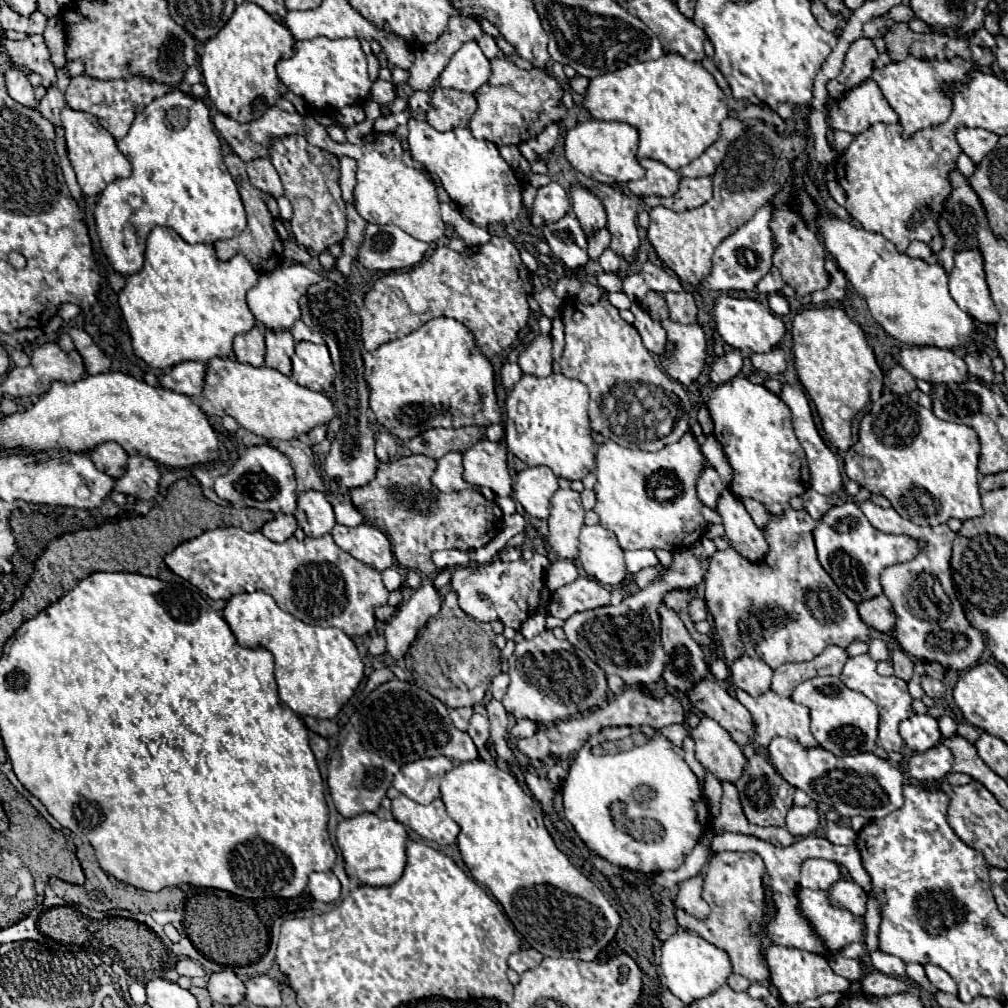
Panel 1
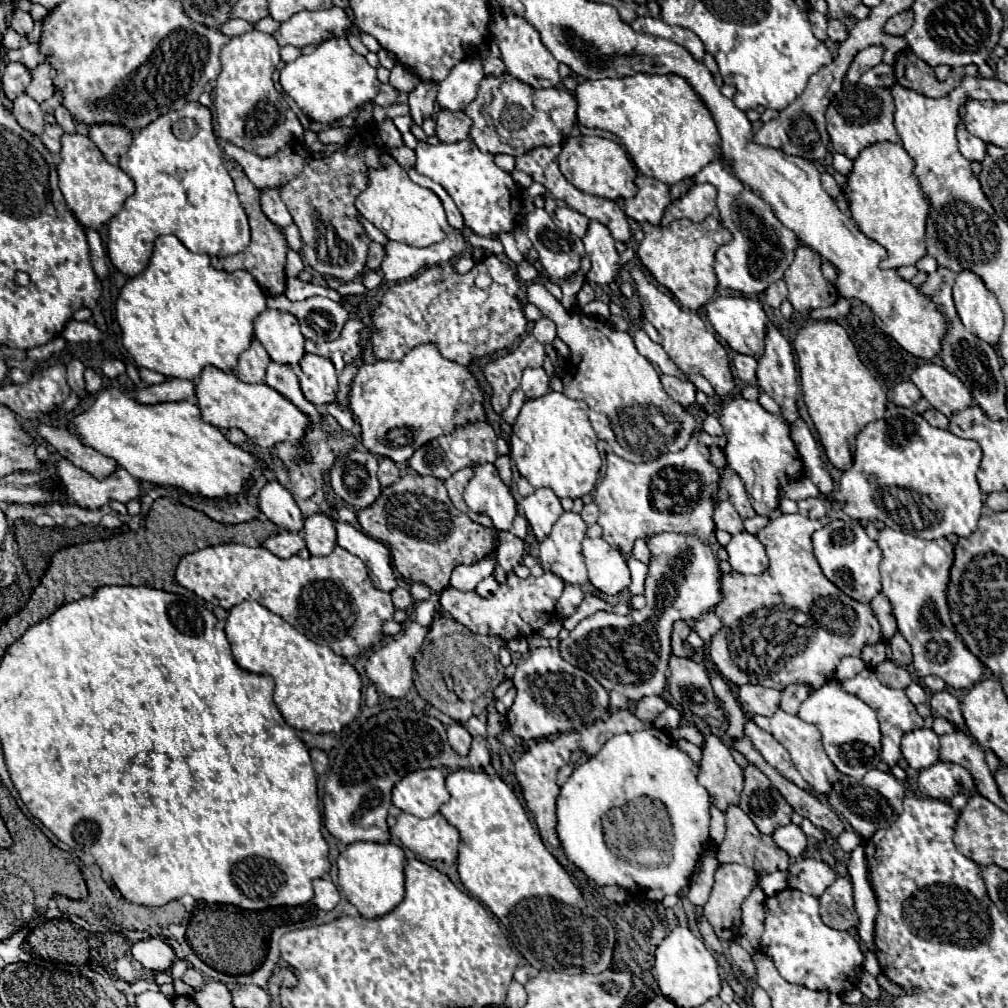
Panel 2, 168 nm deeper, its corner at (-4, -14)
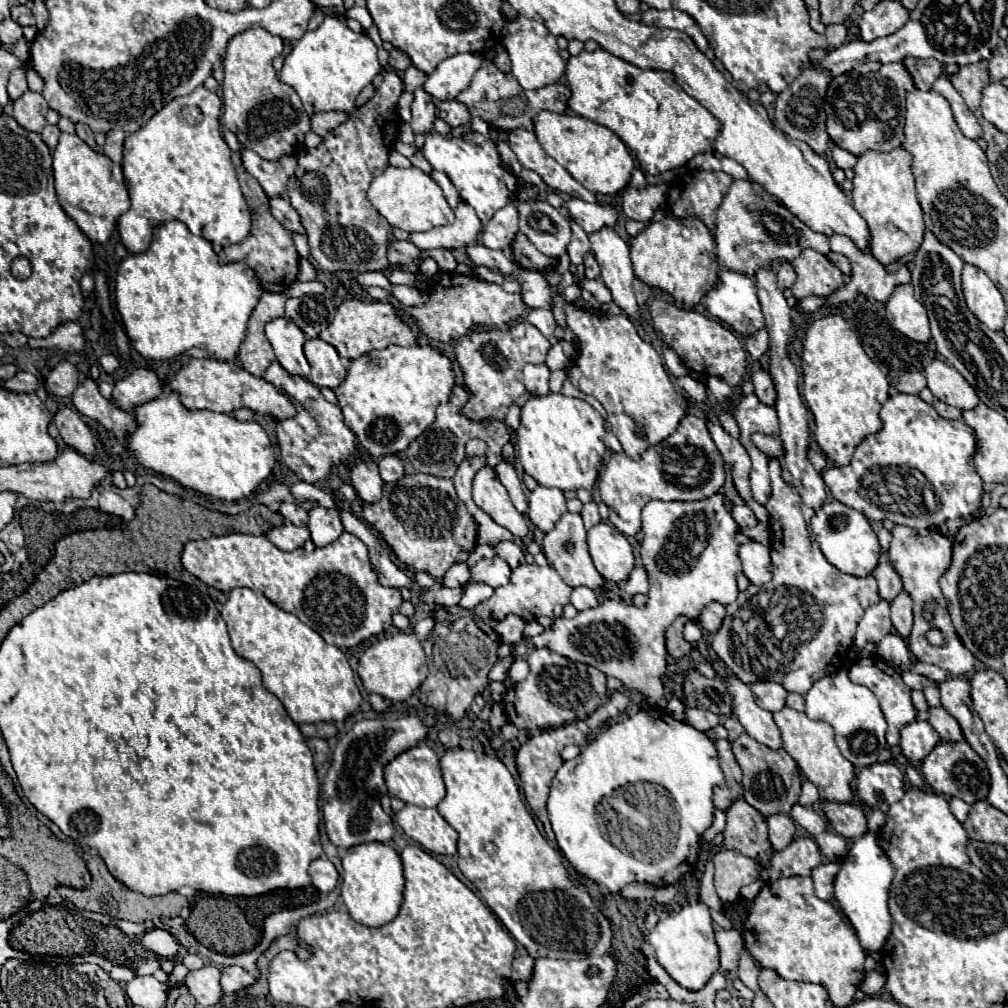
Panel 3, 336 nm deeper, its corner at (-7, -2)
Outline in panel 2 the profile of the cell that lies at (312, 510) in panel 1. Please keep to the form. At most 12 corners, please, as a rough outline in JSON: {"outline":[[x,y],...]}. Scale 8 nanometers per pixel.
{"outline":[[325,514],[305,518],[303,538],[313,556],[337,546],[335,522]]}

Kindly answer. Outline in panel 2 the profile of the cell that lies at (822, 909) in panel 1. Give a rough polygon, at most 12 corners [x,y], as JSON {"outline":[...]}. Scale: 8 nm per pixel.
{"outline":[[785,888],[763,902],[759,950],[783,980],[843,996],[863,974],[819,900]]}

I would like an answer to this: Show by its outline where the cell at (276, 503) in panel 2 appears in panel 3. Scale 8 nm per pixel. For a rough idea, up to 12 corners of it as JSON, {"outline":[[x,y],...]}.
{"outline":[[292,502],[280,504],[280,514],[296,526],[306,526],[306,510]]}

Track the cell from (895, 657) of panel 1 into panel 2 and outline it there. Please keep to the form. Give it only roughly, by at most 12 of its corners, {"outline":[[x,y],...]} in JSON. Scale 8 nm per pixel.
{"outline":[[901,636],[889,640],[897,664],[911,662],[911,646]]}

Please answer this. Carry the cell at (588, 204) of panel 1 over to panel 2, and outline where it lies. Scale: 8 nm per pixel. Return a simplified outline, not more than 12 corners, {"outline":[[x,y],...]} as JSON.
{"outline":[[591,220],[583,238],[589,283],[619,282],[623,266],[607,226]]}

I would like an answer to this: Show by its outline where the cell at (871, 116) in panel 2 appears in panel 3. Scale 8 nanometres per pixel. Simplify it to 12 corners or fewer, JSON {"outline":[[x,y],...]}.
{"outline":[[900,62],[832,78],[826,132],[860,156],[904,142]]}

